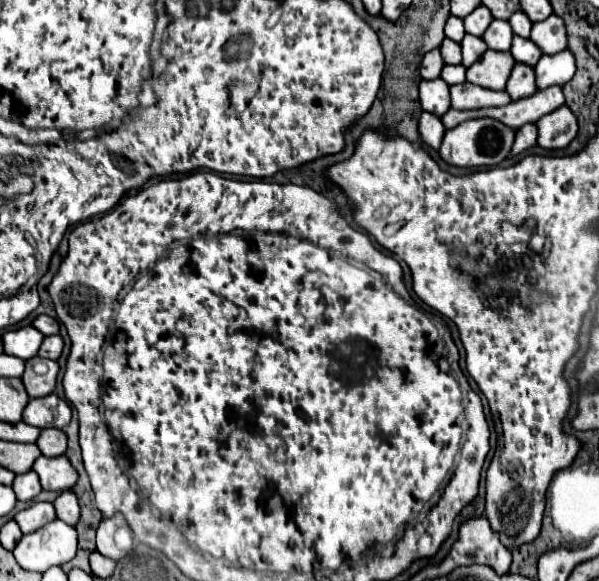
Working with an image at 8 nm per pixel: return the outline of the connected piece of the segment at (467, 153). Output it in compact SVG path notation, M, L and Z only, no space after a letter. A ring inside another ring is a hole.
M489 117L463 121L461 125L447 129L439 153L447 163L457 167L495 167L509 157L515 141L515 133L517 131L509 129L509 125L501 125L501 121Z

